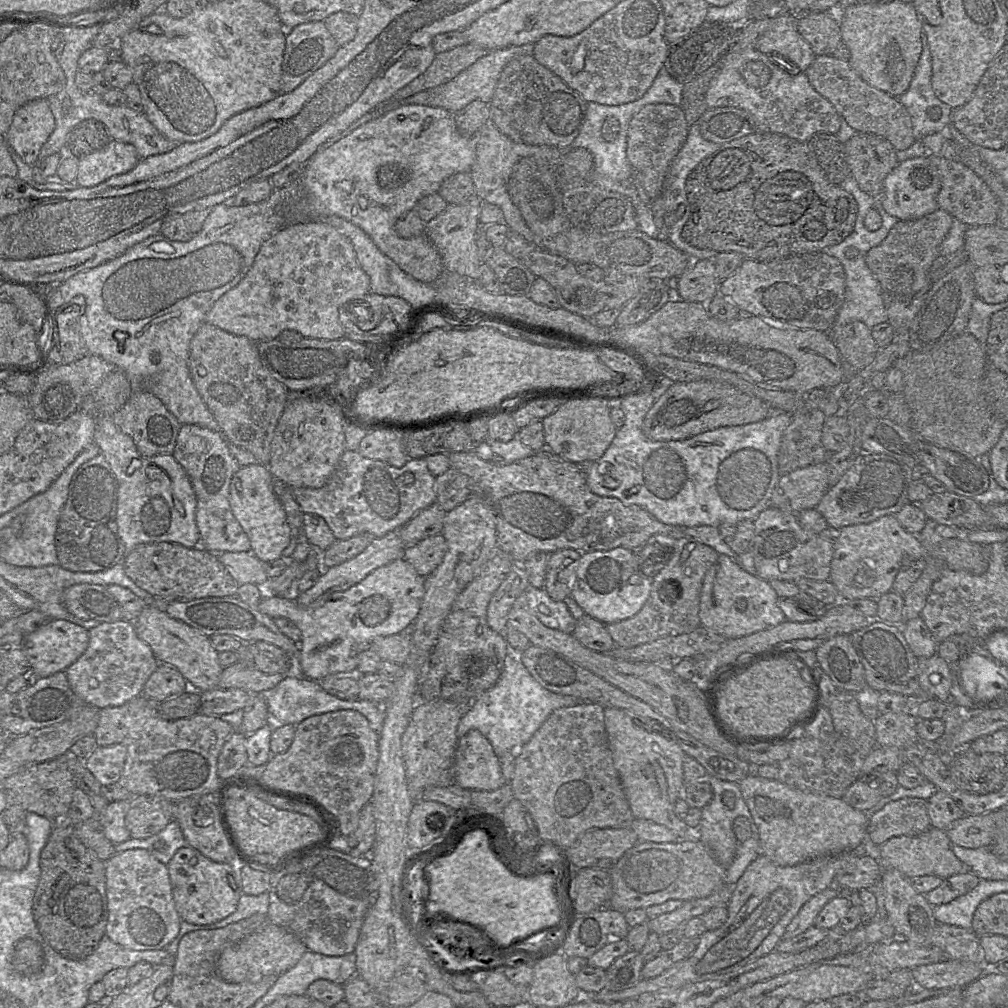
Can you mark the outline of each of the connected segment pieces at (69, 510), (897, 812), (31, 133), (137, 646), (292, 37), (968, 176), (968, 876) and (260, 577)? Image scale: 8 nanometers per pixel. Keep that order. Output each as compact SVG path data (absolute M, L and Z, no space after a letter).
M100 453L74 473L55 533L55 549L62 568L72 572L98 572L123 562L126 549L115 521L117 482Z
M906 797L887 803L867 821L867 835L876 845L898 836L917 836L931 829L927 801Z
M35 99L15 112L4 138L12 152L27 165L34 166L42 146L54 129L55 118L48 100Z
M126 620L101 622L89 630L86 651L64 672L72 692L85 704L104 709L120 706L141 695L150 675L160 663L151 648L136 634Z
M323 21L303 23L294 27L286 35L280 94L287 94L297 88L332 58L339 48Z
M928 153L931 164L940 178L940 190L937 195L938 209L947 211L968 227L995 224L999 214L999 203L986 182L973 170L959 160L946 159Z
M972 873L956 874L943 879L940 886L928 892L925 897L931 906L939 906L968 893L979 882L980 879Z
M223 552L217 554L218 560L226 567L239 586L256 584L265 587L268 577L263 562L252 552Z

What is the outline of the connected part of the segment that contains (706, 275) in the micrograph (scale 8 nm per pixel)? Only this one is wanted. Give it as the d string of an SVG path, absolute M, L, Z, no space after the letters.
M713 260L696 261L678 278L678 295L686 302L708 303L718 294L719 284Z

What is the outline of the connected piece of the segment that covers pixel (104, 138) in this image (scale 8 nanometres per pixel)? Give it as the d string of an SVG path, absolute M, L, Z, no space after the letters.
M86 119L69 132L66 142L66 156L82 159L88 154L102 149L111 140L103 123L94 119Z

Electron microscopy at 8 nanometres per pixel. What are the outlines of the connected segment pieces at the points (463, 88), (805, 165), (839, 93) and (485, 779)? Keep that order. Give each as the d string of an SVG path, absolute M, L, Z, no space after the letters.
M525 44L522 46L511 46L489 51L471 66L459 73L455 78L435 88L416 93L405 99L403 103L440 107L450 111L451 113L462 110L469 103L475 100L480 100L490 104L498 79L504 67L513 58L524 55L533 55L534 46L535 44Z
M756 132L721 145L690 173L685 193L689 218L681 237L686 243L717 253L737 252L756 261L823 252L853 232L858 212L855 198L828 180L806 142L771 132Z
M817 55L805 73L812 87L833 105L840 117L856 132L882 137L889 141L896 151L906 150L916 141L911 117L899 100L866 83L847 61L837 59L833 55Z
M477 730L468 731L458 740L454 783L470 791L493 791L505 784L497 755Z

